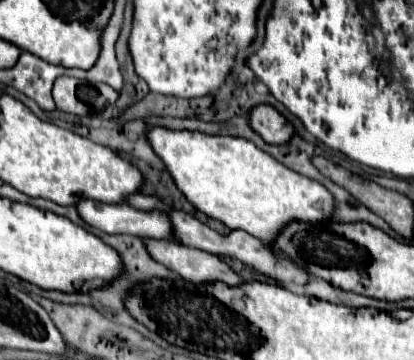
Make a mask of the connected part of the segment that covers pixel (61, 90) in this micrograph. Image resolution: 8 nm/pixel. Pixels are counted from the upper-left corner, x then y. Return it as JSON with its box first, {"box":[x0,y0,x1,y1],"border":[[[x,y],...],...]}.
{"box":[53,77,89,115],"border":[[[59,77],[53,85],[53,99],[57,103],[57,109],[73,115],[89,115],[89,107],[77,97],[77,87],[81,85],[81,79],[75,77]]]}

